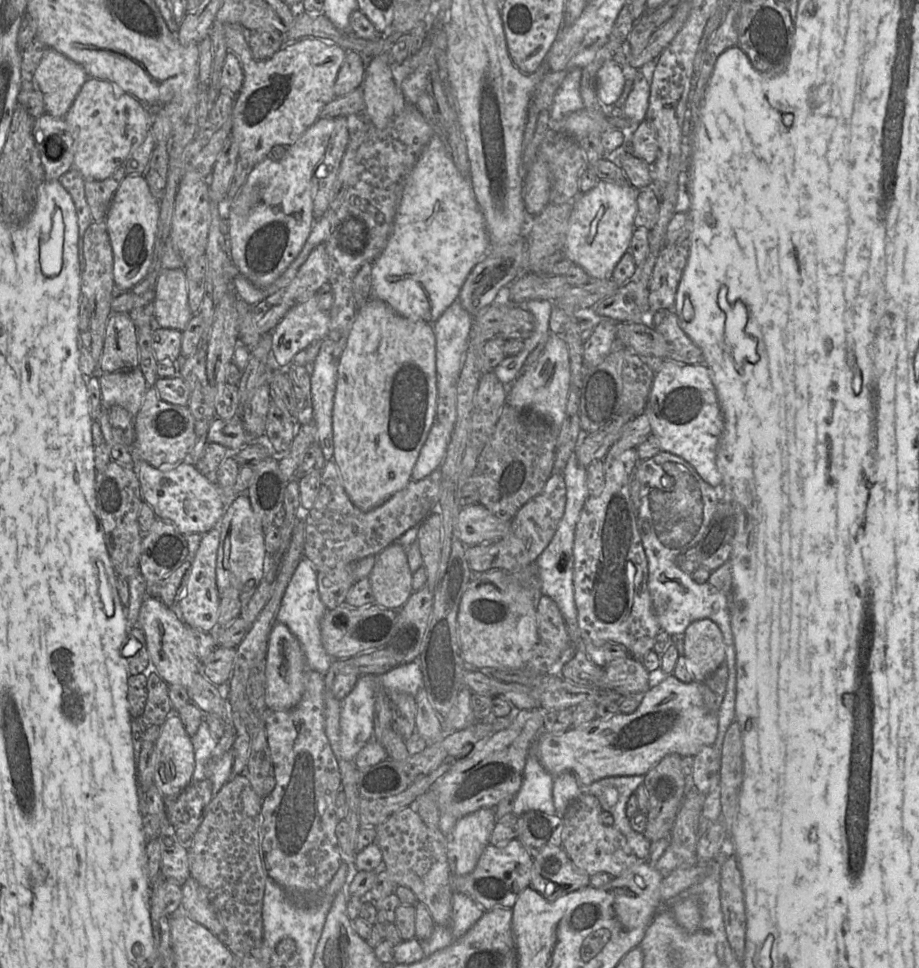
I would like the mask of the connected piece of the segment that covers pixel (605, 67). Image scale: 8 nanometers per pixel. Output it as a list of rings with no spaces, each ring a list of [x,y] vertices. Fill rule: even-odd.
[[[613,61],[605,62],[596,74],[596,93],[602,104],[615,103],[622,94],[628,69]]]

